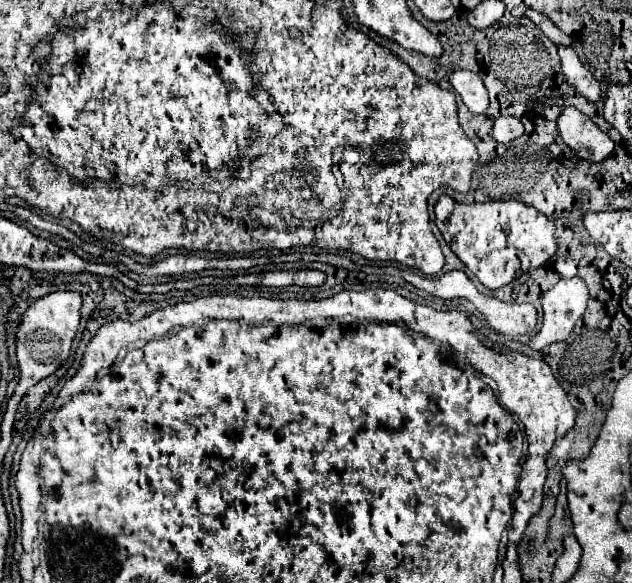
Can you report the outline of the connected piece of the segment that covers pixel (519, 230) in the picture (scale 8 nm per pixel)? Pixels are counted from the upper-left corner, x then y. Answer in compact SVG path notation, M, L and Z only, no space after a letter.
M444 194L438 198L434 214L436 226L452 252L488 290L510 284L524 272L518 258L520 252L530 258L528 270L536 270L558 250L554 220L524 202L488 200L482 204L462 204Z

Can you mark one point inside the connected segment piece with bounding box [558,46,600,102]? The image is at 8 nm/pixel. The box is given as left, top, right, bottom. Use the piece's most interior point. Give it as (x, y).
(576, 73)

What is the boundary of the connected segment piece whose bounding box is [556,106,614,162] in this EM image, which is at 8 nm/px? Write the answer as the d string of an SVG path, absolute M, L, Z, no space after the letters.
M568 106L558 116L558 130L562 140L584 160L598 162L612 154L614 140L602 132L586 114Z

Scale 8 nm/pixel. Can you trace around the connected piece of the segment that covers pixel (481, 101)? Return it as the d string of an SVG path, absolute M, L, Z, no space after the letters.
M454 70L450 74L452 88L460 94L462 102L474 114L484 114L488 108L488 90L478 74L470 70Z

